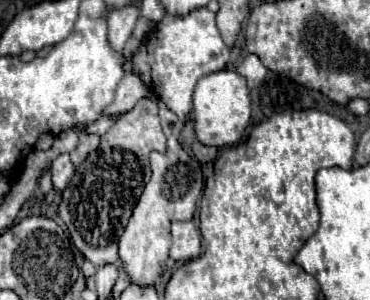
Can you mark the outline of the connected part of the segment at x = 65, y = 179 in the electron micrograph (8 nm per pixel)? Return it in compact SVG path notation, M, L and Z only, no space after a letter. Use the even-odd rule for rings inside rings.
M61 153L53 163L51 163L51 173L53 173L53 187L57 191L63 191L69 183L69 179L75 173L75 167L71 163L69 153Z

